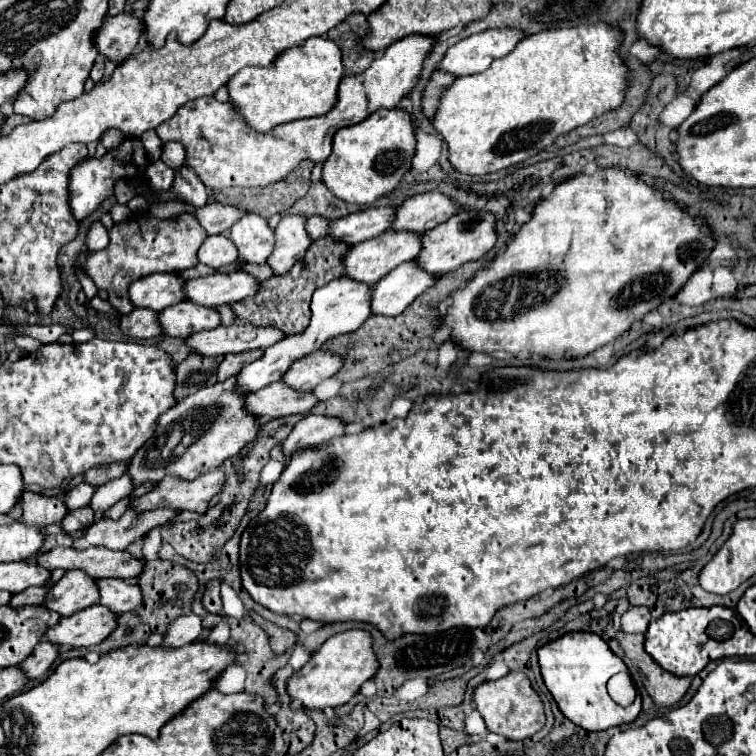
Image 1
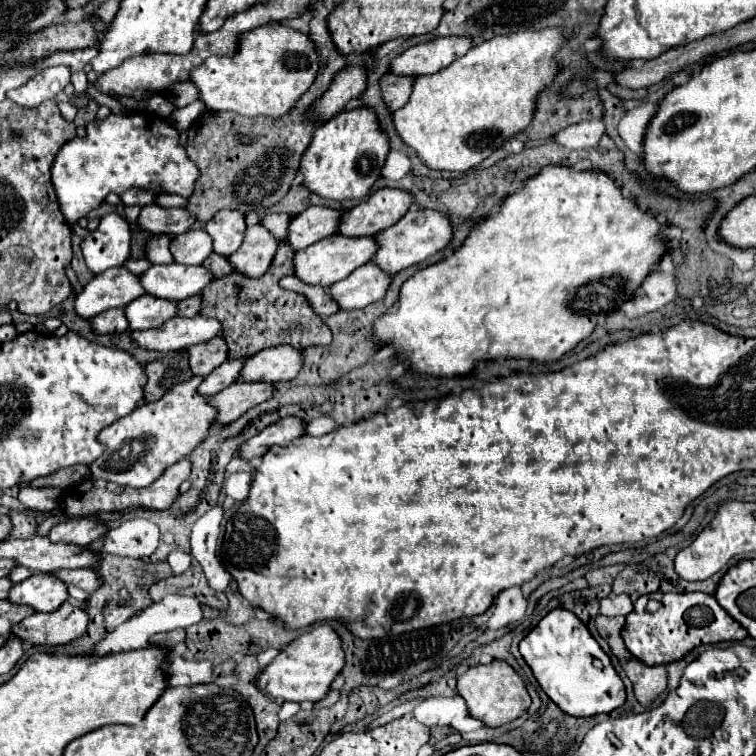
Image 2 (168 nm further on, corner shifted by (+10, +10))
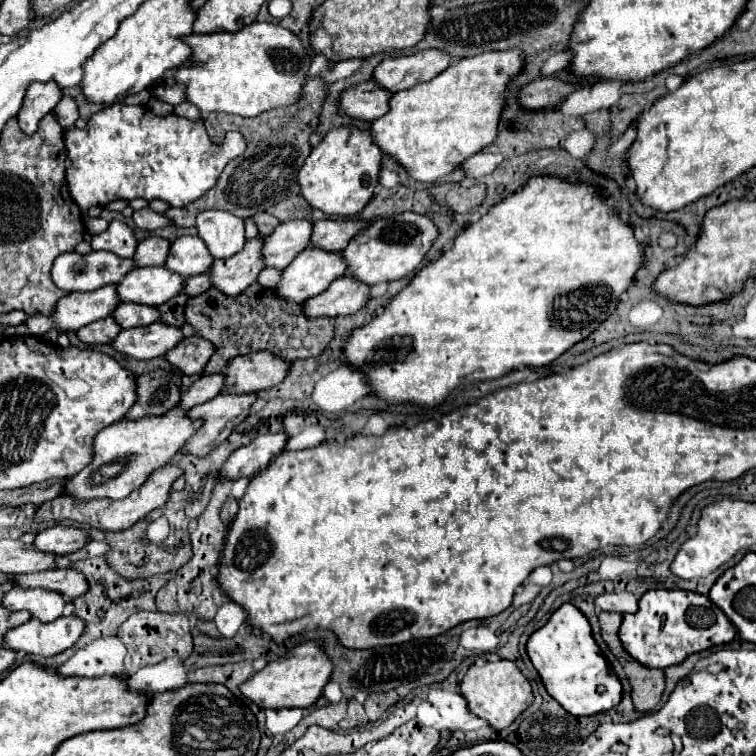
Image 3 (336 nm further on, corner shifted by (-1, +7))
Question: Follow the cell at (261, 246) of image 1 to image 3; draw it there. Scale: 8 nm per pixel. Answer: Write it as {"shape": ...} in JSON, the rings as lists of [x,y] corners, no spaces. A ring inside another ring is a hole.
{"shape":[[[223,210],[199,212],[195,228],[213,258],[229,258],[245,244],[243,220]]]}

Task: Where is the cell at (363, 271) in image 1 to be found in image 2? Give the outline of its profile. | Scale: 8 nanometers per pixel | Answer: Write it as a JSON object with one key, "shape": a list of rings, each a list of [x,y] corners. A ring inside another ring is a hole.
{"shape":[[[338,233],[334,237],[326,237],[296,253],[296,257],[294,257],[296,277],[310,285],[328,287],[328,285],[334,285],[336,281],[342,281],[344,277],[348,277],[348,273],[352,273],[360,265],[372,261],[372,253],[376,253],[376,241],[372,241],[372,237],[340,237],[340,233]]]}

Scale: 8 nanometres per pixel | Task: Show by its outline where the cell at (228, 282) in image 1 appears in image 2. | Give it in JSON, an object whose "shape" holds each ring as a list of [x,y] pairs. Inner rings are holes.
{"shape":[[[178,263],[152,265],[152,269],[140,275],[146,293],[170,301],[182,301],[192,295],[198,295],[214,279],[216,277],[212,277],[212,273],[208,273],[208,269],[204,269],[202,265],[190,267]]]}

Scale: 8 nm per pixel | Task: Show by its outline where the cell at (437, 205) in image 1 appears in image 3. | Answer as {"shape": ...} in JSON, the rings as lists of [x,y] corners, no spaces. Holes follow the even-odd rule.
{"shape":[[[319,220],[313,224],[311,246],[325,252],[341,252],[349,240],[369,222],[363,220]]]}

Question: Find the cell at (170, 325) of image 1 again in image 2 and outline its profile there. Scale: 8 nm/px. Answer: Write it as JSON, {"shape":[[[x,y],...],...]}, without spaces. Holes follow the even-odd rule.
{"shape":[[[142,295],[134,299],[130,305],[124,307],[130,329],[152,329],[156,325],[162,325],[168,321],[168,317],[178,315],[178,303],[176,301],[164,301],[160,297]]]}

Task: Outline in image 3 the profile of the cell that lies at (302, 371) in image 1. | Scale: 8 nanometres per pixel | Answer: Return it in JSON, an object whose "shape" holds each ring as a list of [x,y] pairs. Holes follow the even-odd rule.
{"shape":[[[251,352],[247,356],[235,356],[235,360],[231,360],[231,364],[227,364],[227,368],[223,370],[225,380],[221,394],[253,394],[271,388],[287,376],[287,368],[289,364],[275,358],[271,352]]]}

